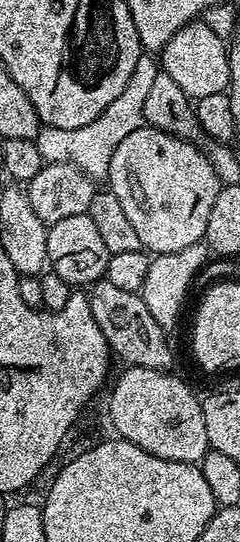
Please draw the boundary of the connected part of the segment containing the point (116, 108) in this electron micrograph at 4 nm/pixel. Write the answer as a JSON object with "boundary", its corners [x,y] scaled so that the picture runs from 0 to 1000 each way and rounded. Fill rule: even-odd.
{"boundary":[[[596,103],[567,118],[567,133],[550,133],[550,148],[533,148],[533,155],[517,155],[517,170],[500,170],[500,177],[483,177],[483,185],[467,185],[467,192],[450,192],[450,199],[433,199],[433,207],[417,207],[417,214],[400,214],[400,221],[383,221],[383,229],[350,229],[350,236],[175,232],[150,260],[179,301],[300,303],[383,330],[438,330],[458,319],[467,280],[483,280],[500,258],[517,258],[517,251],[567,244],[567,236],[600,231],[592,214],[600,185],[613,183],[633,151],[663,133],[663,116],[638,105]]]}

